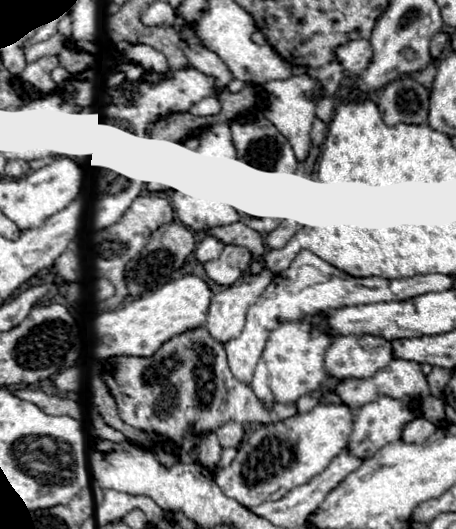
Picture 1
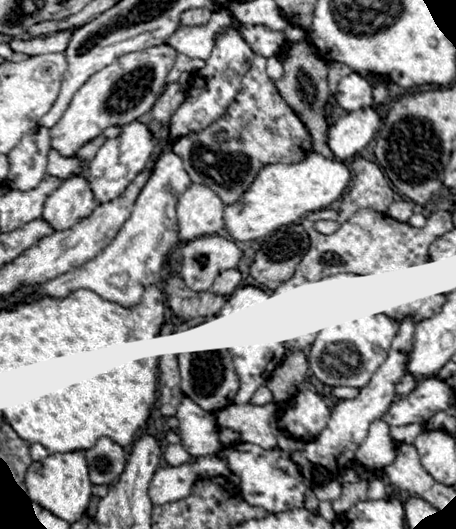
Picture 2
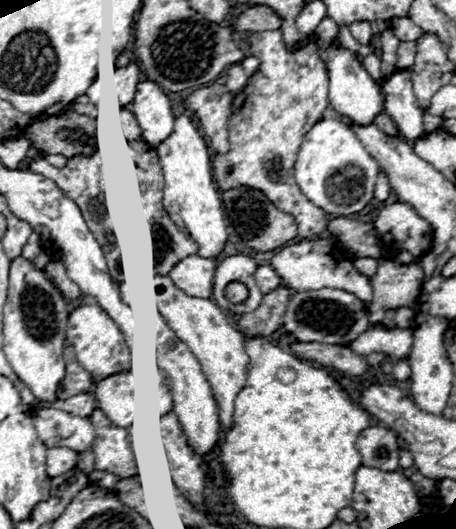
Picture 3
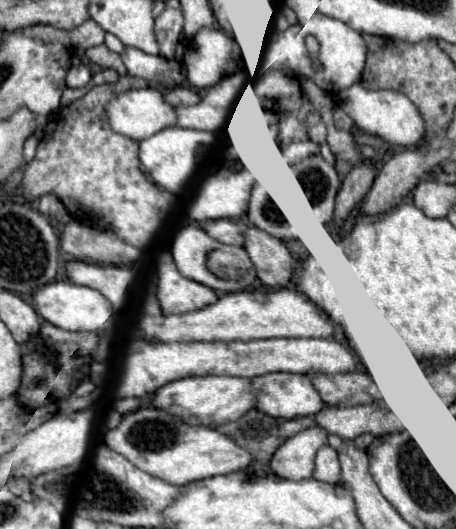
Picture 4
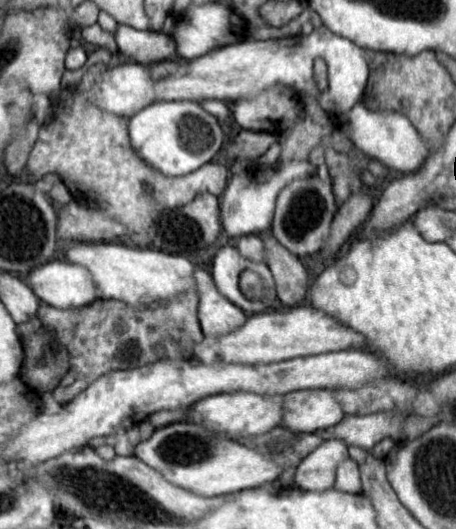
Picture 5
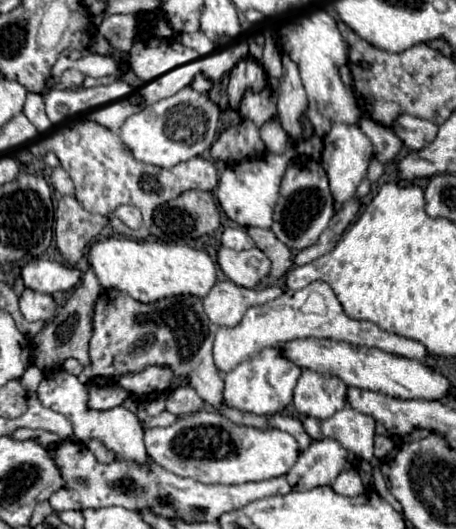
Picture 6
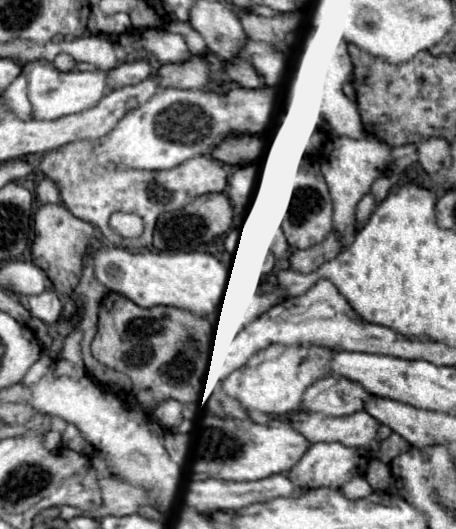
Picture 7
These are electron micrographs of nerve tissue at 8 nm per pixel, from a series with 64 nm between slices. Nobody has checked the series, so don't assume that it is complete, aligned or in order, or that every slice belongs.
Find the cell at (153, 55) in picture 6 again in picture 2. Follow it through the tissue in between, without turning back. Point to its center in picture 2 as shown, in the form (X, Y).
(432, 396)

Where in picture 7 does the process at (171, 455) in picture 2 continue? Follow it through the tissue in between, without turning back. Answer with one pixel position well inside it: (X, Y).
(407, 155)

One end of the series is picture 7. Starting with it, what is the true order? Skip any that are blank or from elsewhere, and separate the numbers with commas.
7, 1, 6, 2, 3, 5, 4

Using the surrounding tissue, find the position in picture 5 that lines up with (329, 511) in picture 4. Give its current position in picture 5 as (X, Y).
(348, 521)

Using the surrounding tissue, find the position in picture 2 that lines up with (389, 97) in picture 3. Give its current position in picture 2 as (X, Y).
(426, 389)

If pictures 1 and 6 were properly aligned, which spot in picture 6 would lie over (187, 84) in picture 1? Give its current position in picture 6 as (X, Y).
(267, 89)

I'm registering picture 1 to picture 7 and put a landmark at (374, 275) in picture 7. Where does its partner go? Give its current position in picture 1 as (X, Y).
(341, 232)

